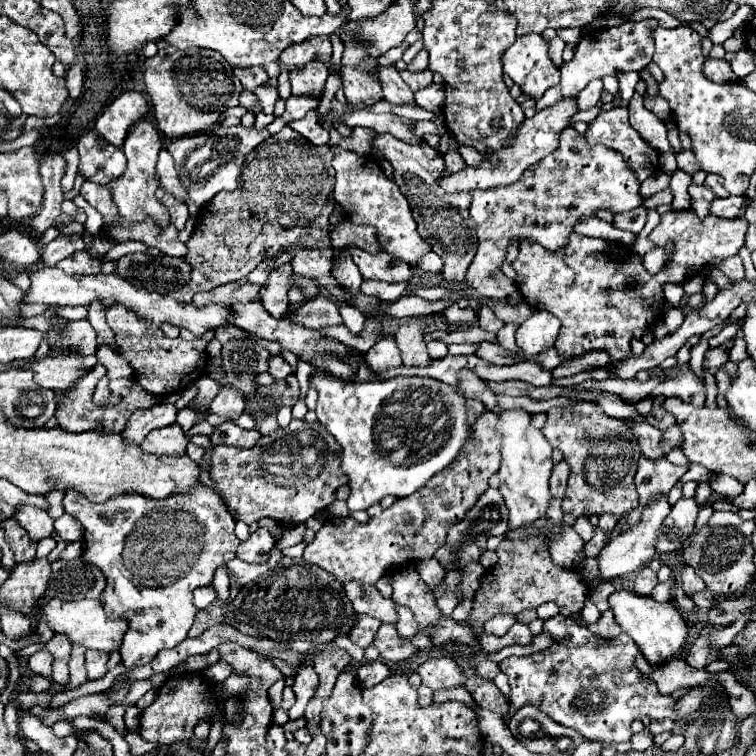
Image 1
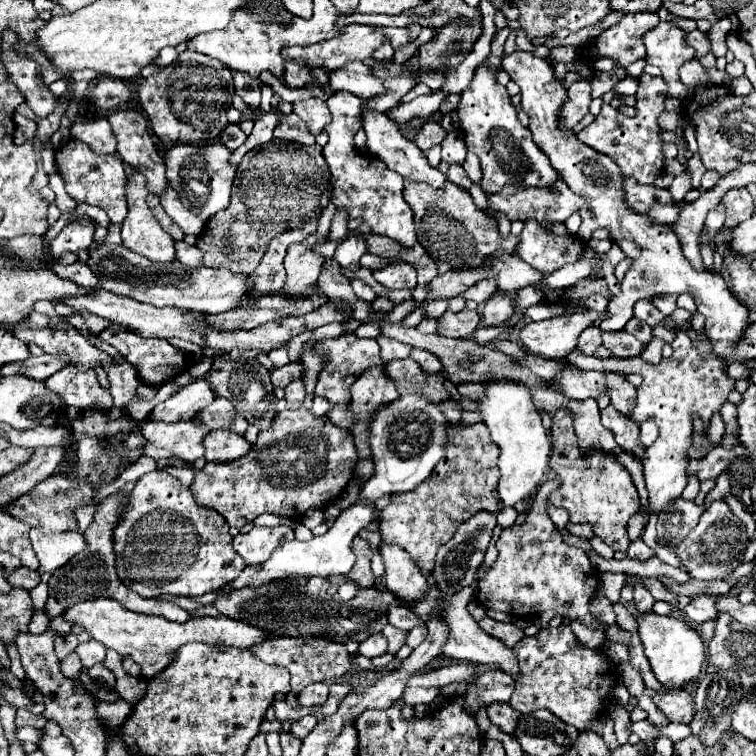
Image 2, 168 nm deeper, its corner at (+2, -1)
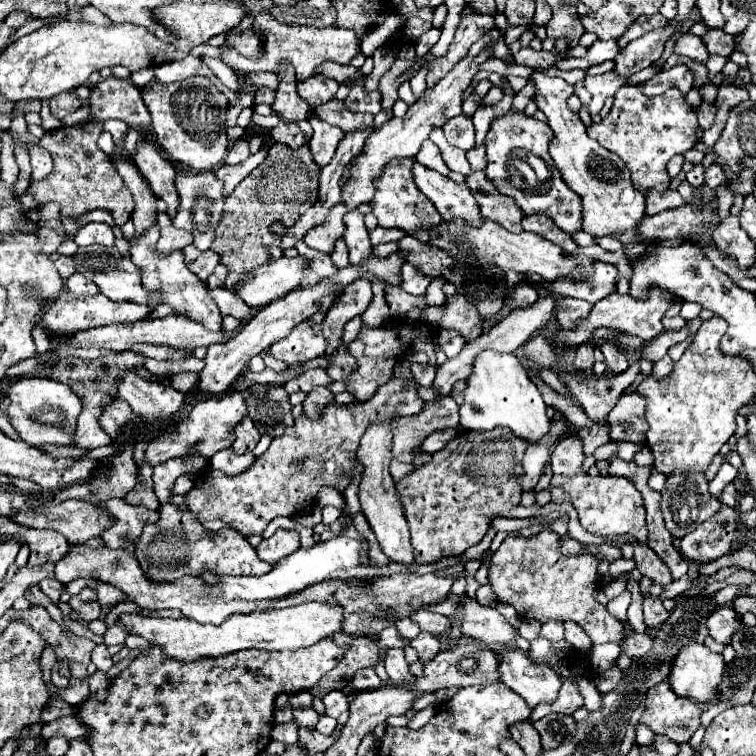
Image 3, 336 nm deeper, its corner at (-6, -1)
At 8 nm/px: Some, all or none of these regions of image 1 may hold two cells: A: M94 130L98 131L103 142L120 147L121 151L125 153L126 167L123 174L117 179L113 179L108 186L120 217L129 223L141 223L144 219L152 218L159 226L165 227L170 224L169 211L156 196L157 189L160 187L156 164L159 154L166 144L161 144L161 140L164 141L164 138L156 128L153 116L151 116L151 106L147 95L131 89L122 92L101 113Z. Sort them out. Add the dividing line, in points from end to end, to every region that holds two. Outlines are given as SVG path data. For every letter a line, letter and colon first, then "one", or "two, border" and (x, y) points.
A: two, border (150, 114), (145, 114), (129, 127), (120, 147)

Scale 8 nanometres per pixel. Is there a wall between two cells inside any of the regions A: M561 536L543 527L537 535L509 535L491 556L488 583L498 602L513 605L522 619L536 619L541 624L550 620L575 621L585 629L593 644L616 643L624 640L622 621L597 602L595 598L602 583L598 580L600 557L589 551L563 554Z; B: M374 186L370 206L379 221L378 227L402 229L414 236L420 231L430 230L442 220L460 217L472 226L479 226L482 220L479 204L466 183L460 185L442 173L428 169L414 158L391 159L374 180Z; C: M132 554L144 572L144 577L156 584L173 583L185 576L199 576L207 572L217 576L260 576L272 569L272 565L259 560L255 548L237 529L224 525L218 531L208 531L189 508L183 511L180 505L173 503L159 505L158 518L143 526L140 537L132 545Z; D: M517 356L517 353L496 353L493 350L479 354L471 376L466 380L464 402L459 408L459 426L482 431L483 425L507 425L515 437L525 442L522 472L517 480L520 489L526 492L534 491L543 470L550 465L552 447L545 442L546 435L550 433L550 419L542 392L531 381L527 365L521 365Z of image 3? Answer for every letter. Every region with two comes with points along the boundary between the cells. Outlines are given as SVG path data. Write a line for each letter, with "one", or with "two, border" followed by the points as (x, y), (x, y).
A: one
B: two, border (412, 158), (410, 173), (413, 182), (416, 188), (436, 208), (442, 219)
C: one
D: one

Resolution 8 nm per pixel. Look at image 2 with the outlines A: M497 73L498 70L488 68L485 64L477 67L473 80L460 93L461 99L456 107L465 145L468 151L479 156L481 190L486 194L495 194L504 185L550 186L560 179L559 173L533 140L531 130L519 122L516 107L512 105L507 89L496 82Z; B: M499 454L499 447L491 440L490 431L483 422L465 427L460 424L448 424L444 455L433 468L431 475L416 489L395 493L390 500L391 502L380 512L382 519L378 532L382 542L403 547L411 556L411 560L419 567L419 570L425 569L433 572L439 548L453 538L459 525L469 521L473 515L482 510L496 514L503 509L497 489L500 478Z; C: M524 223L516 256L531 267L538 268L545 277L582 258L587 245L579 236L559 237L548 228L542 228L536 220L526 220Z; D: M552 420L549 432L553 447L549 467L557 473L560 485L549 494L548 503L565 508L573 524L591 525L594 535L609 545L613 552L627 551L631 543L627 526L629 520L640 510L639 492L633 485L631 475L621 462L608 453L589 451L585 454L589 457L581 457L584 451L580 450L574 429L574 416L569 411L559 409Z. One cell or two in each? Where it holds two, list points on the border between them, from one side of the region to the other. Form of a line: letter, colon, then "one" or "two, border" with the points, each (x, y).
A: one
B: one
C: one
D: one

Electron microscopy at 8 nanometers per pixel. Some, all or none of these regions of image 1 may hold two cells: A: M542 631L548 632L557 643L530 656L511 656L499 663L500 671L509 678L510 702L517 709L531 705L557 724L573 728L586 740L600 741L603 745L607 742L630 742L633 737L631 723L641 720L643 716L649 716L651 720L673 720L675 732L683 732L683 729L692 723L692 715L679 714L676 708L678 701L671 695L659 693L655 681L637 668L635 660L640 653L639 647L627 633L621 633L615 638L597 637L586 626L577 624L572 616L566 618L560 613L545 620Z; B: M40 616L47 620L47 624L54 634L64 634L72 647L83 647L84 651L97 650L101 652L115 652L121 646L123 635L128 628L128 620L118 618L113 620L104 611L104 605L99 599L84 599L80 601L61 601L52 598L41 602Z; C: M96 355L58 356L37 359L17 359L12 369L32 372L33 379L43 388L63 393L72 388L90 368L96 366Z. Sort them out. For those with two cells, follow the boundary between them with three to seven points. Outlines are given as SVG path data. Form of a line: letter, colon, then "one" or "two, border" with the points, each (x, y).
A: one
B: one
C: one

